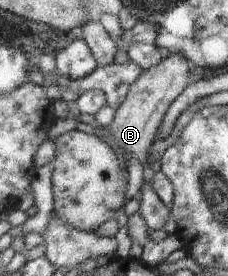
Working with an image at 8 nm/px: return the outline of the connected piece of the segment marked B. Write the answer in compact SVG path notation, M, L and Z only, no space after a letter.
M180 52L170 53L158 66L144 72L137 82L129 88L126 101L116 112L115 119L106 128L78 122L75 129L84 132L84 134L94 134L94 136L102 138L127 168L124 160L128 156L140 160L148 156L150 146L158 140L158 130L160 130L160 124L162 124L168 108L186 90L188 84L190 84L190 58L186 58Z

